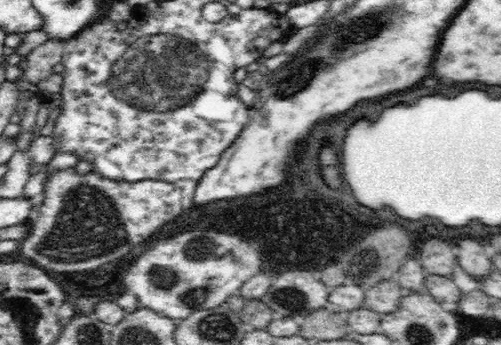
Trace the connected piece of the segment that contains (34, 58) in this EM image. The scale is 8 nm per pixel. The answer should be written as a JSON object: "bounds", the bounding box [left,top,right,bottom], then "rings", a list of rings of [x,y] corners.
{"bounds":[24,40,64,85],"rings":[[[47,40],[35,46],[26,56],[24,79],[36,85],[41,80],[51,77],[52,69],[61,63],[64,51],[64,42],[59,40]]]}

